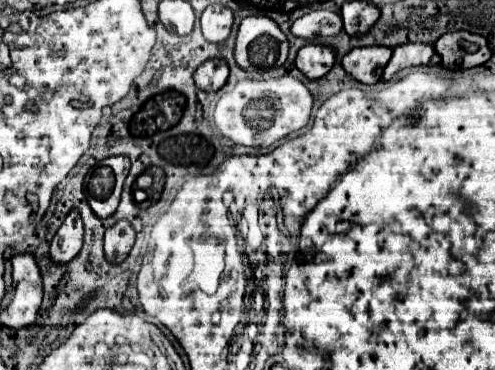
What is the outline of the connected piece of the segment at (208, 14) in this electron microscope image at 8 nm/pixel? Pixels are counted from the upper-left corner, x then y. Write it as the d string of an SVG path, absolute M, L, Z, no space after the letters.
M209 5L201 15L201 29L203 37L209 43L223 43L233 25L233 13L223 5Z

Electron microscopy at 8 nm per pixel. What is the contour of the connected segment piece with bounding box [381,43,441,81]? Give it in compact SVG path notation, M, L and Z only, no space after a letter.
M407 43L401 45L393 51L393 57L389 59L381 81L389 81L397 71L407 69L407 67L415 67L415 65L437 65L441 59L435 53L433 45L425 45L425 43Z

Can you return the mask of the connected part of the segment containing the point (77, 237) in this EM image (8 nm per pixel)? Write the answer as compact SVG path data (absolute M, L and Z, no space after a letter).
M73 209L51 241L51 261L57 265L69 263L83 247L83 223L79 211Z

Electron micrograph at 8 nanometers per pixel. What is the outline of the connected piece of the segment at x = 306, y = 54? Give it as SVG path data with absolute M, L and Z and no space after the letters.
M305 45L295 57L295 67L307 79L321 79L335 63L335 53L331 47L323 45Z

